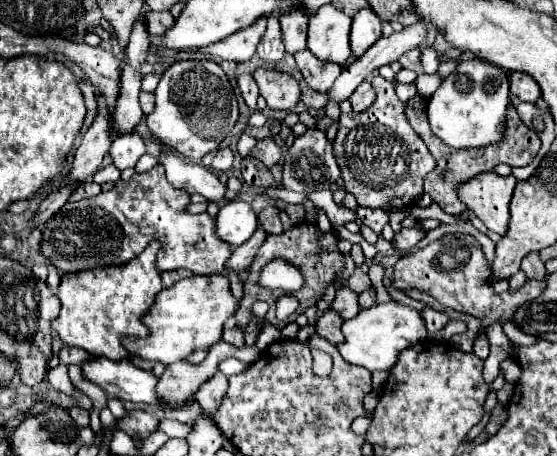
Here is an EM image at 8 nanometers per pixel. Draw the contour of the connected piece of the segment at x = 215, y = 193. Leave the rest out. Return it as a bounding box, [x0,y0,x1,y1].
[160,146,226,204]

